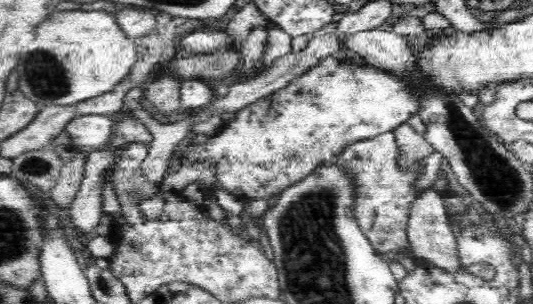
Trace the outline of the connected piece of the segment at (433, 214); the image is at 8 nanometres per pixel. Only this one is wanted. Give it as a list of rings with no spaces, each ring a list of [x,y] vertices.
[[[431,187],[425,189],[424,194],[412,204],[408,228],[409,244],[414,258],[428,260],[435,268],[445,272],[457,272],[463,265],[457,255],[457,241],[451,231],[451,222],[443,205],[442,195],[442,191]]]

